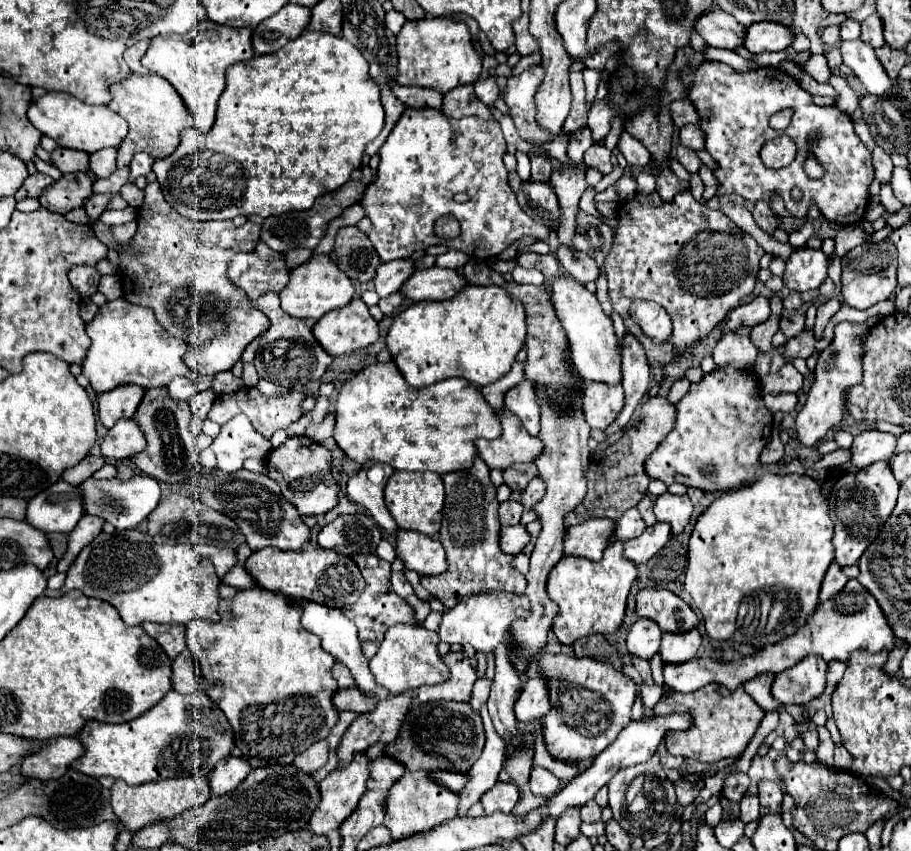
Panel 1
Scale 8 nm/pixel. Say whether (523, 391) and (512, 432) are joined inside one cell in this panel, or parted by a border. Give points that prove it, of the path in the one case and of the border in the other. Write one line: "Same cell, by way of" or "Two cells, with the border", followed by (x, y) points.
Two cells, with the border (506, 410), (509, 410), (511, 413), (513, 413), (513, 415), (516, 415), (521, 420), (522, 426), (531, 435), (538, 436)

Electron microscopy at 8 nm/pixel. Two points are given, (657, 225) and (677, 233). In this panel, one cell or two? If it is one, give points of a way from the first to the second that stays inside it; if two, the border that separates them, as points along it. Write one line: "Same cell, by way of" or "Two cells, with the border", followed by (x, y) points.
Same cell, by way of (663, 236)

